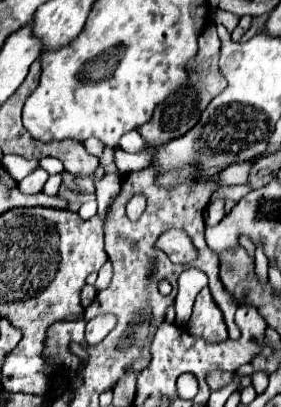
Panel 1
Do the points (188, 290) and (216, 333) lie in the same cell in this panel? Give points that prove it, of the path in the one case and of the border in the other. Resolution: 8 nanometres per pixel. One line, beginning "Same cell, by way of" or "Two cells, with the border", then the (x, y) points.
Two cells, with the border (186, 326), (191, 318), (193, 305), (197, 295), (199, 295), (199, 291), (203, 287), (208, 287)

